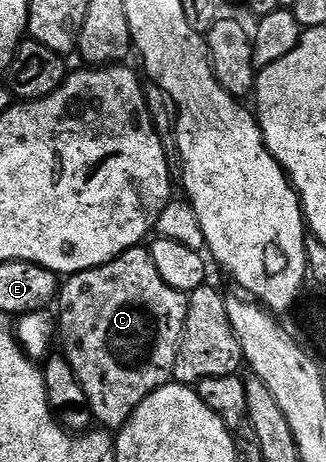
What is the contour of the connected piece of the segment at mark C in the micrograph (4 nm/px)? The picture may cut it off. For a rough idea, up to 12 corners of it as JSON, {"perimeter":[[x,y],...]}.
{"perimeter":[[144,245],[70,274],[59,342],[116,432],[170,381],[189,299]]}

